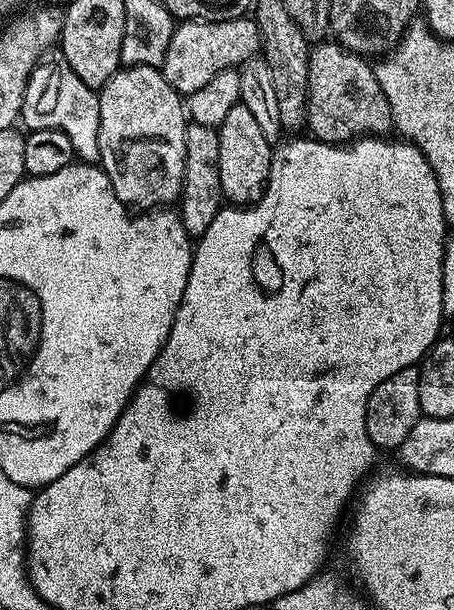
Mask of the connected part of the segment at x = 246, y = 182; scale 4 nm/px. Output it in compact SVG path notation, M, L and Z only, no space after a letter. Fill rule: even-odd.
M235 105L223 118L217 131L217 179L222 199L233 204L252 204L261 197L269 177L271 142L263 136L255 116L243 105Z

